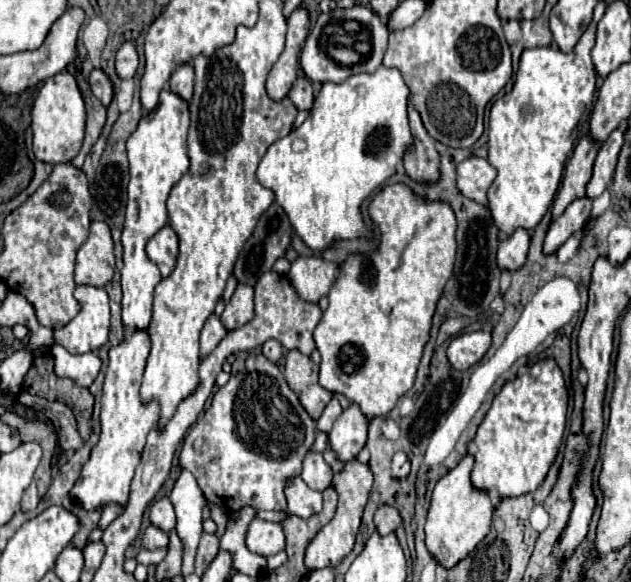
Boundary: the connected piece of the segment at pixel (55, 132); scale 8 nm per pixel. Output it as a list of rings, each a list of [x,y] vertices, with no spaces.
[[[59,72],[45,80],[43,88],[39,90],[33,102],[31,116],[33,116],[31,122],[33,152],[37,160],[49,164],[61,164],[61,162],[71,162],[79,154],[85,134],[85,104],[79,86],[69,72]]]

